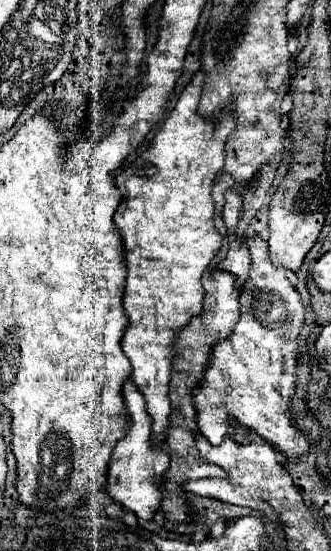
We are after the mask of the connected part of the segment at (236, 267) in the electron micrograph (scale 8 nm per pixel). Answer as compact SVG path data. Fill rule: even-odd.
M230 243L226 259L222 259L218 263L218 269L232 273L234 277L238 277L240 281L248 279L248 269L250 269L250 257L246 251L246 243Z

